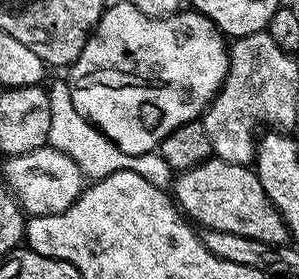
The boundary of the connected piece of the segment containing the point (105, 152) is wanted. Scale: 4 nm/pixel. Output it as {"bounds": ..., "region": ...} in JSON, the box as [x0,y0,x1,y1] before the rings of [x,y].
{"bounds":[48,79,176,190],"region":[[[65,79],[58,80],[54,85],[49,85],[50,109],[52,110],[52,126],[48,126],[49,147],[60,150],[80,166],[83,177],[91,181],[103,180],[108,174],[116,174],[124,170],[132,170],[132,174],[140,174],[140,178],[148,178],[152,186],[166,190],[171,187],[176,173],[170,169],[168,162],[158,155],[157,151],[145,152],[139,156],[133,156],[122,152],[100,129],[83,118],[72,106],[72,94],[70,85]]]}

